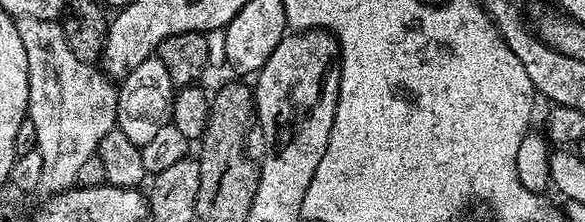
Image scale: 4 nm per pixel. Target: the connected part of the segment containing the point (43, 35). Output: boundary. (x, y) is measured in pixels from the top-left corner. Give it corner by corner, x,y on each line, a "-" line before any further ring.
24,16
17,19
17,23
24,52
28,52
26,112
29,125
34,125
36,149
44,160
38,190
44,192
43,195
53,196
71,189
79,181
78,173
97,155
100,140
115,129
118,86
101,69
76,60
76,52
68,48
68,40
57,21

